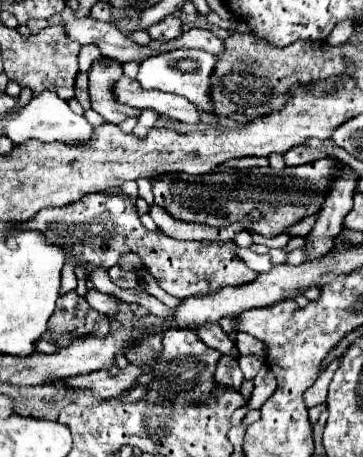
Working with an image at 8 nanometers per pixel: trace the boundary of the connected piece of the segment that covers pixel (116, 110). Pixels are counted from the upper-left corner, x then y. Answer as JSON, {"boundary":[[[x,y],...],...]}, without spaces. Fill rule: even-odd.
{"boundary":[[[97,60],[89,72],[89,94],[93,110],[99,112],[107,122],[121,124],[131,116],[139,116],[141,110],[133,110],[125,104],[119,104],[113,98],[113,82],[123,74],[121,64],[117,60]]]}

